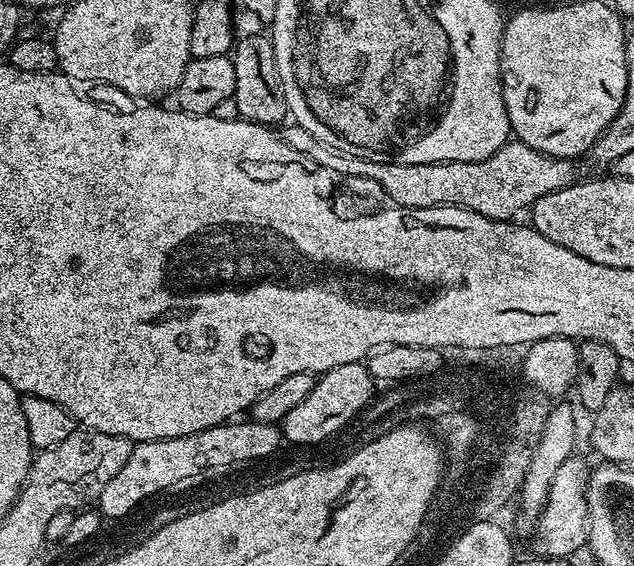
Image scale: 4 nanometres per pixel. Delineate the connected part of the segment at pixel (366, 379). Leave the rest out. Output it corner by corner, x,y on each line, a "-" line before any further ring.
362,362
340,364
326,371
315,381
312,392
304,396
303,402
296,404
296,408
282,418
280,429
283,439
287,443
295,442
298,446
314,446
332,437
337,430
344,429
362,409
365,411
371,405
374,389
374,378

